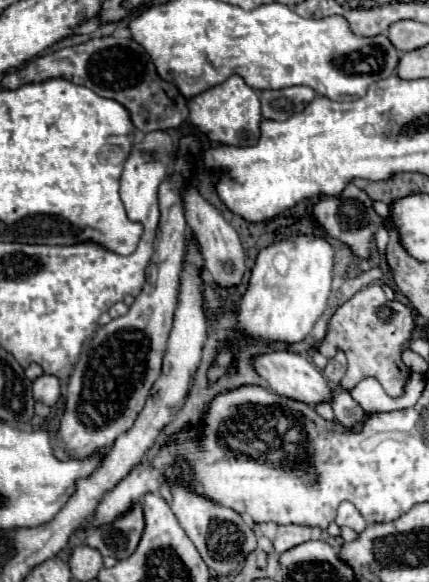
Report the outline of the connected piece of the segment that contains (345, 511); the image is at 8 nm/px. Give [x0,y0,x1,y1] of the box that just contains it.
[336,503,368,533]

